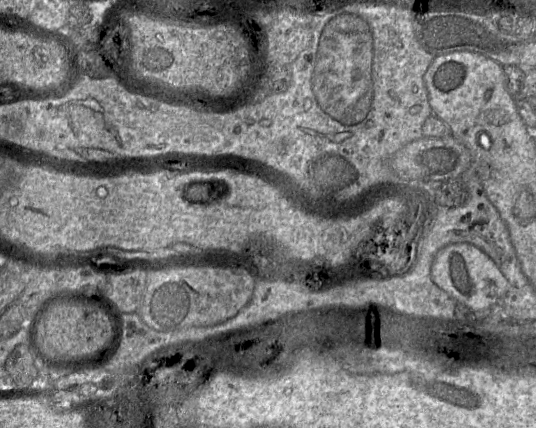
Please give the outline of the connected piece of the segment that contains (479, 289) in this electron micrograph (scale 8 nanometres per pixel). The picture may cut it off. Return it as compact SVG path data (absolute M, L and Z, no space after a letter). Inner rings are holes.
M469 243L450 244L440 249L431 267L432 281L472 311L483 311L496 304L508 291L508 281L482 250Z

